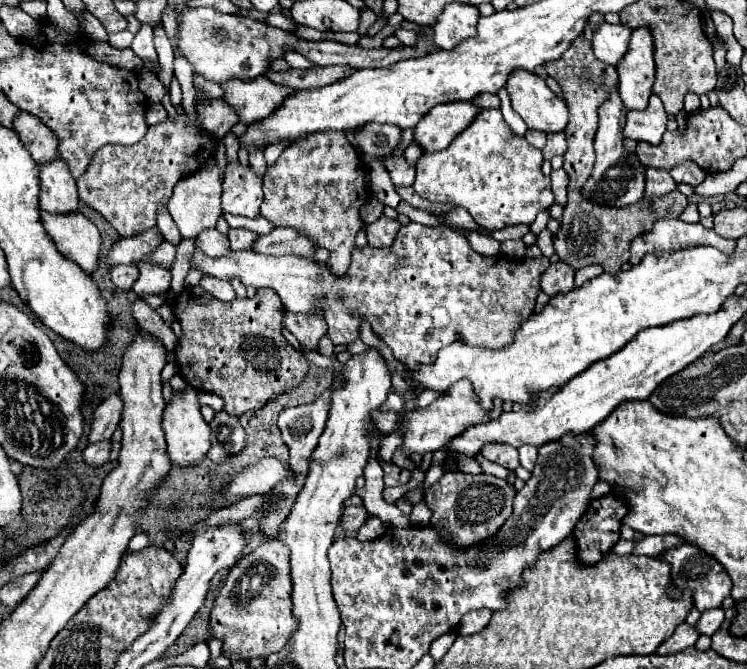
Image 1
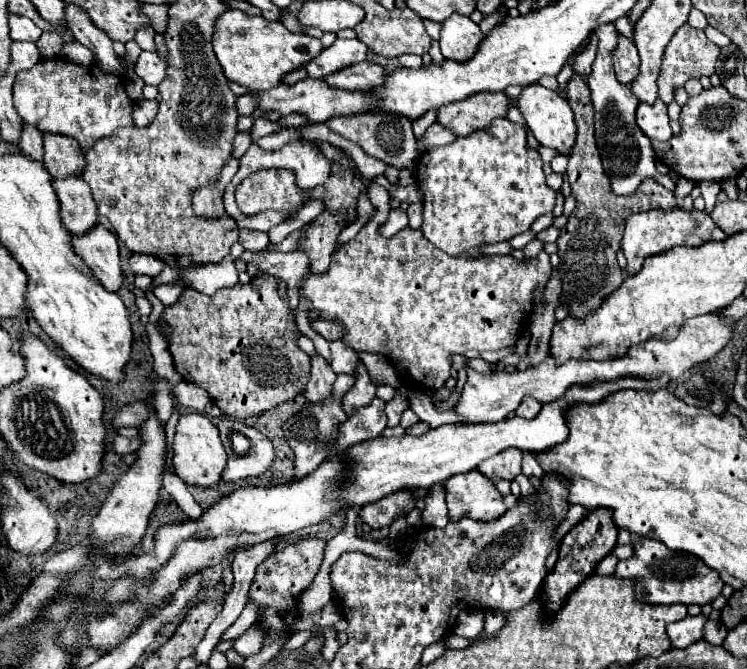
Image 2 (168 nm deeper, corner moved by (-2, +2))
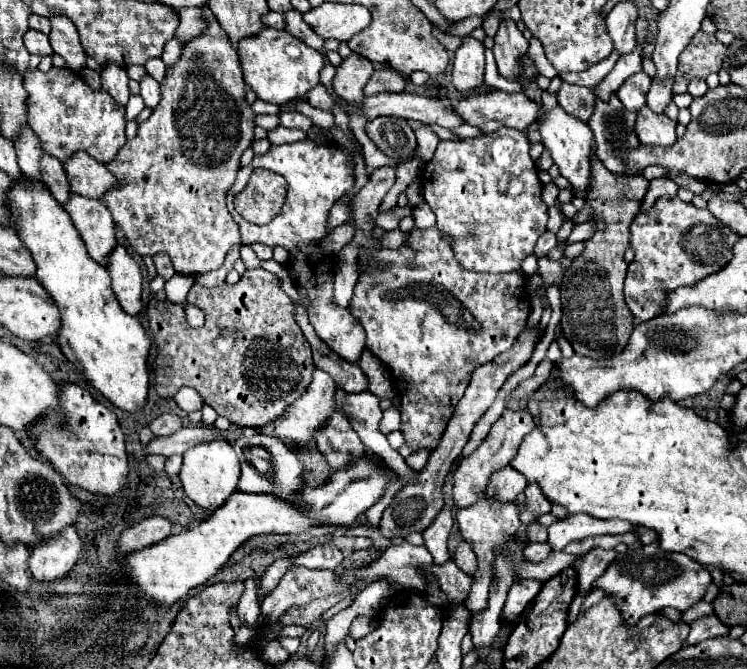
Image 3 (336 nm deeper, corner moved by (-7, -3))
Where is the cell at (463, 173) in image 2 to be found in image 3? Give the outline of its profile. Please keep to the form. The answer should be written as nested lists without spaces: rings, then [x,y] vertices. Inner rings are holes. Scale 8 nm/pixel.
[[[501,128],[493,136],[465,138],[461,142],[441,140],[435,156],[421,174],[421,194],[437,216],[437,228],[453,238],[453,252],[461,266],[475,272],[519,270],[525,256],[533,254],[537,238],[547,230],[547,204],[541,200],[541,182],[529,156],[529,140],[523,132]]]

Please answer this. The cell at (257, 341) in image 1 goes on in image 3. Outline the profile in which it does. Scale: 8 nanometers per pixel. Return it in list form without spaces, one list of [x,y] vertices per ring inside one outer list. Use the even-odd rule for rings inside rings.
[[[263,268],[245,270],[237,284],[221,284],[217,288],[193,284],[185,302],[199,306],[205,312],[203,328],[191,328],[187,324],[183,304],[157,300],[153,296],[147,306],[151,334],[159,348],[155,364],[155,390],[163,398],[173,398],[179,388],[191,386],[203,396],[207,406],[211,406],[219,416],[231,420],[231,424],[239,428],[259,428],[273,422],[291,402],[303,396],[303,390],[311,384],[311,374],[315,370],[311,346],[307,346],[307,340],[295,322],[289,296],[281,290],[279,280],[271,272]]]

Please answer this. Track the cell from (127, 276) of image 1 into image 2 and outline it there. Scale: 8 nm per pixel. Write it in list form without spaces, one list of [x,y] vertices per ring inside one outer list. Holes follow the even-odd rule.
[[[132,255],[128,259],[128,265],[134,275],[150,275],[150,277],[156,277],[164,269],[164,261],[158,261],[158,257],[152,255]]]

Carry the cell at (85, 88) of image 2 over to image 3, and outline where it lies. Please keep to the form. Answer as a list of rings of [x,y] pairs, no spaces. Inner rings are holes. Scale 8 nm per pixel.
[[[52,67],[49,72],[39,72],[39,70],[29,70],[25,74],[25,90],[29,94],[27,98],[27,112],[29,112],[29,126],[31,130],[35,130],[41,148],[55,156],[59,162],[65,162],[67,158],[71,158],[71,154],[75,152],[87,152],[91,154],[97,162],[111,162],[115,158],[115,154],[119,152],[119,148],[123,148],[123,142],[127,142],[125,138],[125,108],[117,108],[115,102],[111,100],[111,96],[101,90],[101,92],[93,92],[79,74],[71,74],[65,68]]]

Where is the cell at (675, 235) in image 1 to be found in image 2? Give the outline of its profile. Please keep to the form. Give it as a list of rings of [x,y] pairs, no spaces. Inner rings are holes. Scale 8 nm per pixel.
[[[678,207],[672,211],[652,209],[652,211],[636,213],[636,215],[628,217],[626,231],[622,237],[622,251],[628,259],[626,273],[628,275],[638,273],[642,269],[644,257],[662,253],[662,251],[672,249],[676,245],[696,247],[696,245],[702,245],[706,241],[724,241],[724,239],[726,239],[726,233],[714,225],[714,221],[710,219],[710,215],[706,215],[706,211],[684,211]]]

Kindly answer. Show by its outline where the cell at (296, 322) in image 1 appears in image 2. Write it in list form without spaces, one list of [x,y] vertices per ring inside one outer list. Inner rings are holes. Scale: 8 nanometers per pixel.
[[[314,353],[310,359],[312,359],[312,371],[304,395],[308,401],[322,401],[330,397],[330,389],[336,379],[336,373],[332,371],[330,361],[326,361],[320,353]]]

